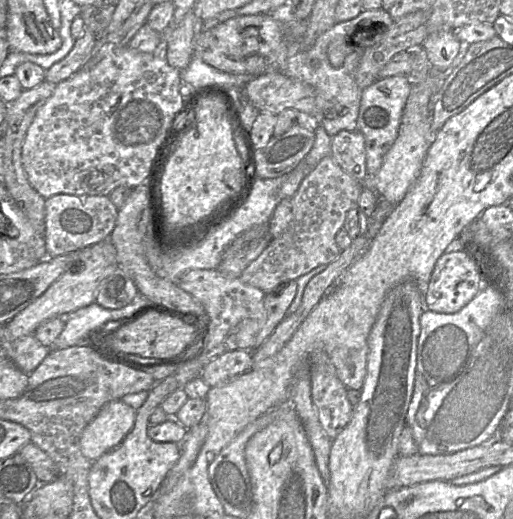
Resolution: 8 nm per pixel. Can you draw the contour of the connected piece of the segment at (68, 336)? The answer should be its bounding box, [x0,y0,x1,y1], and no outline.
[50,294,150,350]

